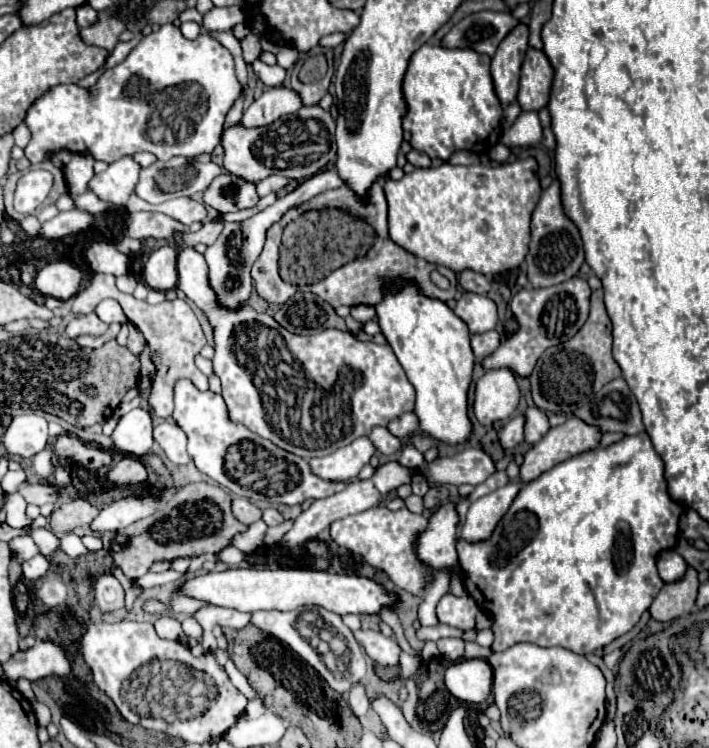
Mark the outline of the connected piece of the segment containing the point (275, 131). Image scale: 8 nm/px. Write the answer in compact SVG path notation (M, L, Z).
M303 106L295 114L295 126L271 124L261 128L245 128L241 122L223 130L225 170L251 182L259 182L271 174L285 174L293 180L305 180L325 170L329 162L335 162L335 122L327 110L319 106Z

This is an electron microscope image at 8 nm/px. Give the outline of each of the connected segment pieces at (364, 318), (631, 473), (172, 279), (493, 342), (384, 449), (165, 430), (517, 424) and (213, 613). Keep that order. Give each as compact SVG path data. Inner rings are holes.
M359 304L359 306L351 308L351 316L353 316L353 320L365 324L365 322L369 322L369 320L375 318L375 308L367 306L367 304Z
M637 434L637 436L625 436L623 440L615 442L613 446L607 448L595 448L583 454L577 454L569 460L565 460L563 464L553 466L549 472L541 474L537 480L529 482L527 486L521 488L521 492L517 494L517 498L513 500L513 506L509 508L509 512L505 514L505 518L501 518L501 522L497 524L497 530L493 532L493 538L489 538L489 542L465 542L459 540L457 542L457 552L459 552L459 564L463 570L463 580L465 580L465 588L469 594L473 594L475 602L481 606L481 610L489 612L493 616L493 650L505 650L509 646L521 644L521 642L531 642L537 644L541 648L551 648L551 646L563 646L567 650L573 650L577 654L587 654L599 648L605 648L607 644L611 644L615 638L627 634L641 618L643 612L649 610L651 602L655 600L655 596L659 594L663 582L657 574L657 566L655 566L655 558L661 550L673 548L677 544L677 536L679 536L679 516L681 516L683 508L677 506L669 494L667 494L667 486L663 480L663 460L661 456L655 452L649 436Z
M161 246L157 248L143 270L145 282L159 292L173 290L177 286L177 252L173 246Z
M495 330L471 336L471 348L473 348L475 358L483 358L483 356L491 354L497 346L499 346L499 334Z
M375 426L369 434L371 442L375 444L375 448L381 452L381 454L395 454L399 448L401 448L401 440L397 436L393 436L387 428L383 426Z
M161 422L153 428L153 438L155 442L163 448L163 452L167 454L167 458L173 464L187 464L191 462L185 446L187 446L187 438L185 432L175 424L175 422Z
M523 416L511 418L507 424L501 426L499 430L499 442L503 450L513 450L521 440L523 440Z
M211 606L211 608L203 608L199 612L195 612L195 618L199 620L199 624L205 630L213 630L215 626L221 628L235 628L235 630L243 630L251 624L251 614L247 612L239 612L233 608L221 608L221 606Z

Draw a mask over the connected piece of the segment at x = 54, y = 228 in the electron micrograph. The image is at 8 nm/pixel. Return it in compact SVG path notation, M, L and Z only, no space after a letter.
M71 210L71 212L59 212L53 220L45 222L41 232L47 238L63 238L69 234L77 234L87 230L93 224L95 216L85 212L85 210Z

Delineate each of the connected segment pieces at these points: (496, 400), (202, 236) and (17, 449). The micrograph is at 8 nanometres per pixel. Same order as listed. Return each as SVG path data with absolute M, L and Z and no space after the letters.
M489 370L475 384L473 414L481 426L507 420L519 404L519 386L511 370Z
M205 222L205 224L203 224L203 228L201 228L199 232L195 232L195 234L185 232L185 240L187 240L189 244L197 244L197 242L211 244L211 242L219 236L221 228L223 228L223 224L217 224L217 222Z
M30 410L23 416L15 416L3 436L3 444L9 454L21 456L21 458L31 458L37 452L41 452L47 446L47 420L37 411Z

